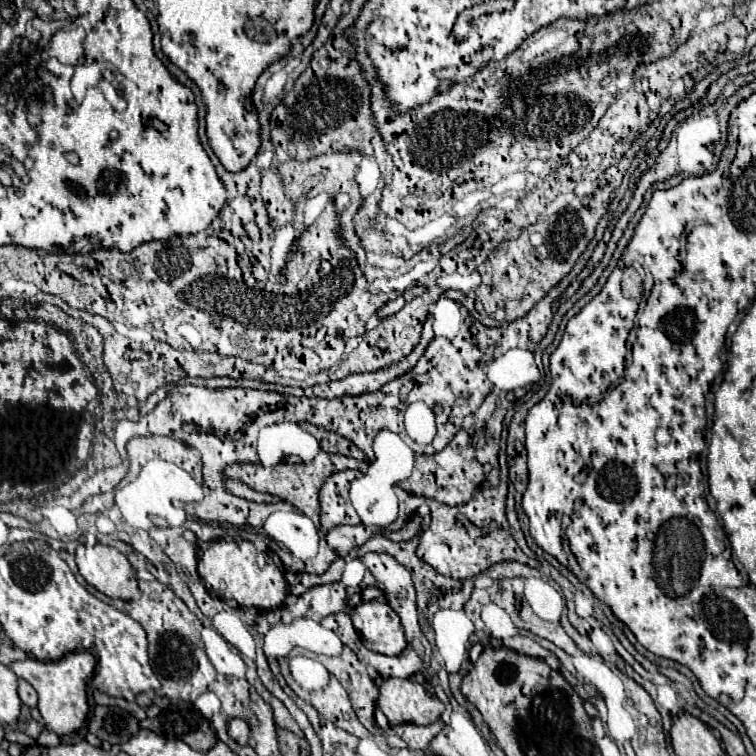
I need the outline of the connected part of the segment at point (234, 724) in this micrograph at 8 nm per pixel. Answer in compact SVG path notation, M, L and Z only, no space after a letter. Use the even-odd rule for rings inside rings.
M233 718L229 720L229 736L239 742L239 744L247 744L249 738L249 724L241 718Z

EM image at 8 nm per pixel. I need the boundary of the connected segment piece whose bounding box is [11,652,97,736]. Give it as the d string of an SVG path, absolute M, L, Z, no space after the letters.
M71 652L63 656L61 660L37 660L37 658L27 658L21 662L13 662L11 670L27 680L39 696L37 708L43 718L43 728L49 732L55 732L57 736L67 736L75 730L79 730L89 714L89 700L87 700L87 684L89 678L95 672L95 656L91 652Z

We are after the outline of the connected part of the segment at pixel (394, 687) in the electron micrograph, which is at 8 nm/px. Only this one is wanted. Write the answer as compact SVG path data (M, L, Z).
M387 678L379 686L377 706L387 716L389 724L421 724L427 726L435 722L443 704L437 696L429 694L421 684L401 678Z

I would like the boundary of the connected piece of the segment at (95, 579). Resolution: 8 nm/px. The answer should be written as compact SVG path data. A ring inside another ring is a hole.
M99 542L95 546L79 544L75 562L79 574L87 580L87 584L97 588L105 596L119 600L133 600L141 596L135 570L117 548L103 546Z

